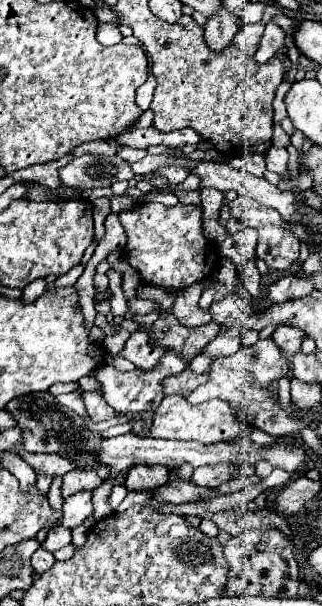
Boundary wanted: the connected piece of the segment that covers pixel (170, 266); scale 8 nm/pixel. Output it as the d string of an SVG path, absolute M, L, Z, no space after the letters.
M144 202L120 212L120 222L128 236L126 258L130 266L136 266L146 284L182 290L210 277L218 264L219 255L213 248L216 246L202 232L202 206L178 202L170 208L160 202Z

